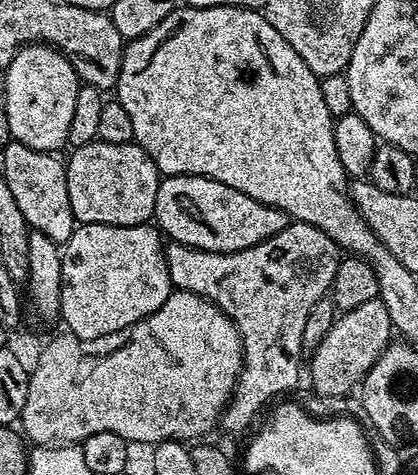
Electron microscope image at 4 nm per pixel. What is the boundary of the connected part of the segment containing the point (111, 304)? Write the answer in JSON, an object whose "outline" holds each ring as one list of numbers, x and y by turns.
{"outline":[[153,223,136,226,78,224,72,238,62,248,62,310,61,323,66,323,71,336,83,342,102,340,105,336,125,333,148,314,160,310,170,296,172,285,168,274,164,236]]}

